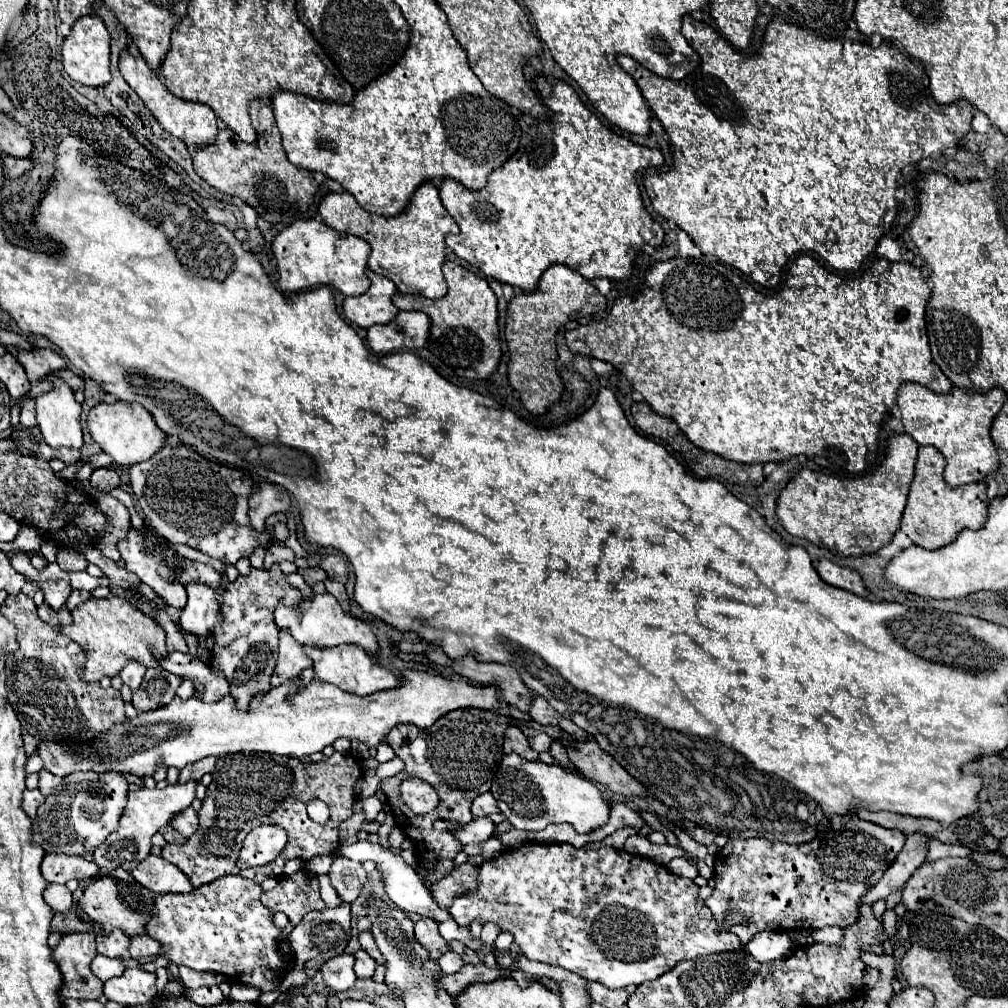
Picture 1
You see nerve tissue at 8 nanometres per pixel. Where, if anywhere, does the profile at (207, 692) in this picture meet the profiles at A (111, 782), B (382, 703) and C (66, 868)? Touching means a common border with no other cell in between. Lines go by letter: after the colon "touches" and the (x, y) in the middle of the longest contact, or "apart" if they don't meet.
A: apart
B: touches (210, 702)
C: apart

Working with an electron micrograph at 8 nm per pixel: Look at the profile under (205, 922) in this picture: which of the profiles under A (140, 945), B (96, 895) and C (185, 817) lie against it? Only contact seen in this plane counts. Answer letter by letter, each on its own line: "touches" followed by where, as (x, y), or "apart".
A: touches (156, 940)
B: touches (153, 916)
C: apart

